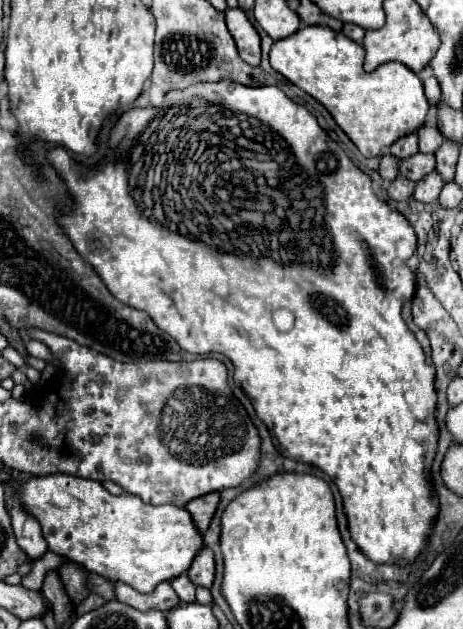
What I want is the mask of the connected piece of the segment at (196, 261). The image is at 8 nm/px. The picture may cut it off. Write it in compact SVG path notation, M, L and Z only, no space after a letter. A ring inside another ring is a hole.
M222 80L216 84L198 84L198 96L202 98L194 98L194 92L196 92L196 86L190 86L184 92L170 92L166 94L164 108L138 110L140 132L136 132L138 138L130 138L130 144L142 144L142 152L128 152L126 132L132 132L132 114L136 114L136 108L126 112L118 120L110 136L110 156L112 158L104 164L104 170L96 170L90 176L80 178L80 172L78 168L74 168L74 160L68 156L68 152L64 148L54 148L48 154L48 160L66 180L68 190L74 196L72 212L66 216L60 216L60 224L64 232L70 236L70 240L74 242L74 246L78 248L78 252L82 252L82 256L86 256L86 260L94 264L104 284L114 292L118 300L126 302L128 306L148 312L154 324L158 324L158 328L174 336L174 340L178 340L178 344L182 344L186 352L200 354L200 356L208 352L216 352L232 360L236 368L234 380L240 382L242 390L252 398L258 418L270 428L270 432L280 444L280 450L290 458L302 460L306 464L320 468L338 486L344 498L344 510L346 510L352 540L358 544L364 556L368 556L368 560L374 560L376 564L396 564L396 566L412 564L420 556L420 552L424 552L426 546L430 544L430 536L434 532L438 512L440 512L432 504L434 492L428 480L428 472L424 464L424 446L422 446L422 436L426 434L430 424L432 428L436 426L436 418L434 418L436 388L432 384L432 376L424 374L426 372L424 350L400 316L404 302L414 296L416 274L406 266L406 260L414 256L418 236L412 224L406 220L406 216L402 216L402 212L396 214L396 210L392 210L386 202L378 200L378 196L372 190L370 176L366 176L360 168L354 166L354 162L346 156L346 152L338 144L334 144L328 138L328 134L318 126L316 118L304 106L298 106L290 98L286 98L278 86L250 88L238 82ZM180 104L188 106L188 114L180 114ZM248 116L258 118L262 124L258 124L258 120L250 120ZM188 118L190 118L190 136L188 136L190 138L190 164L186 164L186 160L180 160L180 156L176 154L178 142L182 140L178 138L178 128L186 130ZM134 182L138 182L140 186L138 198L134 196ZM272 202L284 202L284 204L278 204L276 210L272 210ZM300 226L306 226L312 230L310 238L302 236L304 232L300 232Z

